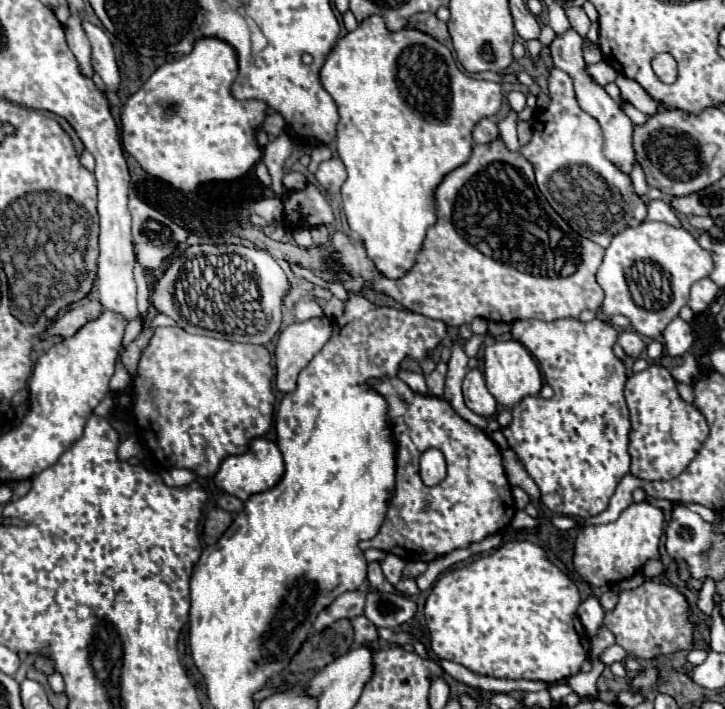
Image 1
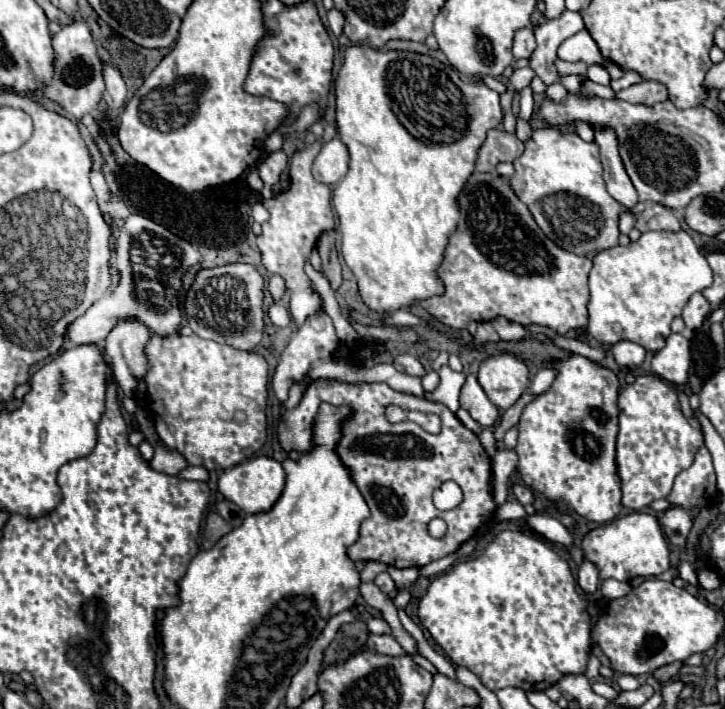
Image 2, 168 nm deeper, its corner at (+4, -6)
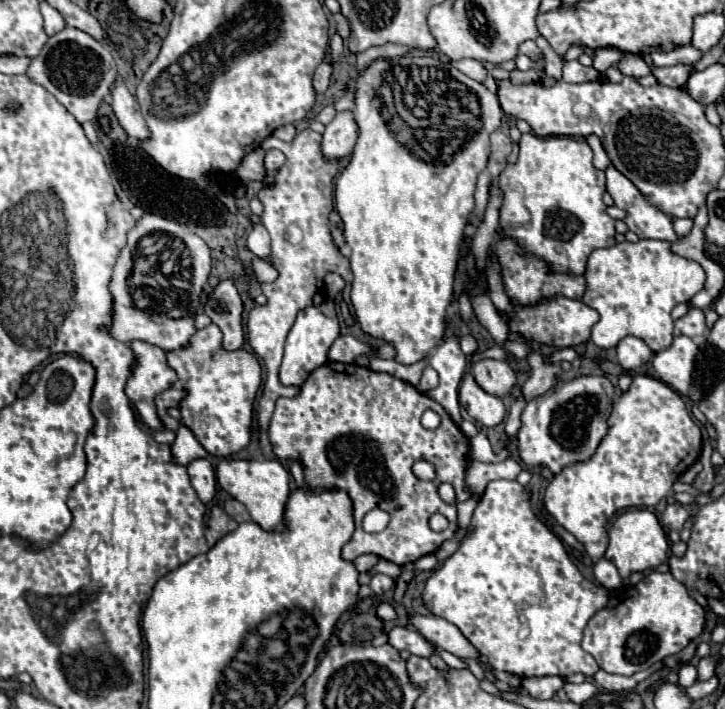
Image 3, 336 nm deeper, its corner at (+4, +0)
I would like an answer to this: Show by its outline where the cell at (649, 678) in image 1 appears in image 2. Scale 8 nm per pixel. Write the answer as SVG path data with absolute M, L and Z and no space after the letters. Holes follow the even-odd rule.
M675 661L675 663L671 663L671 665L663 665L663 667L659 667L659 669L653 673L653 677L659 679L661 683L667 683L667 681L671 681L673 677L677 677L677 673L679 673L681 667L683 667L681 661Z

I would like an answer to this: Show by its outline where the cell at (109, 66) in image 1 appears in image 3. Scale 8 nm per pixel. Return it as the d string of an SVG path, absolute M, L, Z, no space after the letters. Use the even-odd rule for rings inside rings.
M117 77L117 81L113 83L113 89L111 89L111 95L113 95L113 103L111 103L113 113L119 119L125 133L135 139L145 139L149 135L145 119L139 113L139 105L137 105L135 97L127 91L123 77Z

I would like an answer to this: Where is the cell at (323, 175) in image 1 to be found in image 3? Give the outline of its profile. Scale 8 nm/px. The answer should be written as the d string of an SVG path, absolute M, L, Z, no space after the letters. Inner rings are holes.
M351 111L337 113L335 119L327 125L321 141L321 151L327 161L345 161L353 153L357 141L357 125Z

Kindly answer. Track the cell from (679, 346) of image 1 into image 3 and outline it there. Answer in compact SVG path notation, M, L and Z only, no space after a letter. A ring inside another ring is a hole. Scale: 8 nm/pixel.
M677 335L669 349L655 353L653 359L655 377L667 383L677 393L681 393L680 395L688 396L695 353L697 353L697 345L689 337Z

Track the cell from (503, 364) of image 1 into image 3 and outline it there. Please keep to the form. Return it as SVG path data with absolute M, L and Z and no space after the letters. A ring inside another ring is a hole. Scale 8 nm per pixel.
M483 359L475 363L471 369L479 387L495 397L505 397L511 391L511 387L517 383L517 375L507 361Z

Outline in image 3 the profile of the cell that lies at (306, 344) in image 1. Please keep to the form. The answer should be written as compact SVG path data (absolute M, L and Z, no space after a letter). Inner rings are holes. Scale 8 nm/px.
M325 301L317 307L307 307L307 309L299 311L297 321L285 341L285 357L283 357L283 363L279 369L279 381L283 385L299 387L313 369L327 363L327 353L329 353L329 347L333 345L335 337L339 337L339 321L337 321L333 301Z

